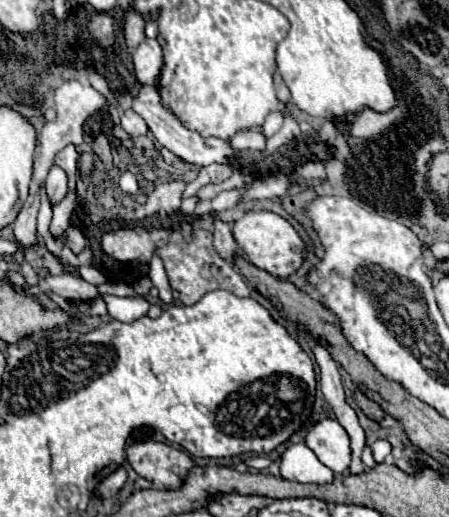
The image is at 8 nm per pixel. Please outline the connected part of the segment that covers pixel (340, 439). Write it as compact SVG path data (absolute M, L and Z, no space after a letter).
M336 419L318 421L306 435L306 445L336 475L346 473L350 465L350 439Z

